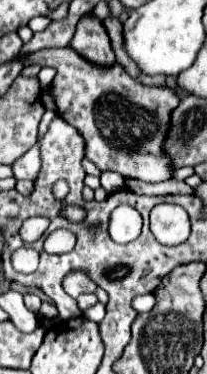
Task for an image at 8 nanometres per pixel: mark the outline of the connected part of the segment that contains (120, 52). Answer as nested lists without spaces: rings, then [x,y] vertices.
[[[107,17],[105,25],[107,25],[107,33],[109,33],[109,37],[111,37],[111,45],[113,45],[115,57],[117,57],[117,61],[127,69],[127,73],[129,73],[131,77],[135,77],[137,81],[147,83],[147,85],[165,85],[165,77],[163,77],[163,75],[153,75],[153,77],[151,77],[151,75],[145,75],[145,73],[137,67],[137,63],[127,55],[125,45],[123,45],[123,23],[121,23],[117,17]]]

